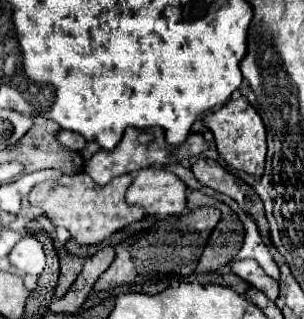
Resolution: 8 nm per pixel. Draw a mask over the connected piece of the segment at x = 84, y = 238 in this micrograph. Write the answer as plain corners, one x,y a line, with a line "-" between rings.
87,173
63,175
59,181
39,183
29,193
29,203
43,209
43,213
57,225
67,227
71,237
79,245
97,245
107,239
113,231
123,229
125,225
143,219
145,209
139,205
127,205
123,195
131,185
131,175
121,175
109,181
107,185
97,185

